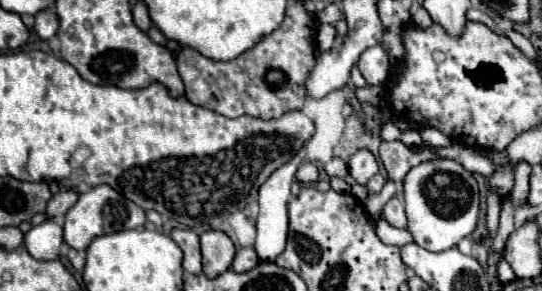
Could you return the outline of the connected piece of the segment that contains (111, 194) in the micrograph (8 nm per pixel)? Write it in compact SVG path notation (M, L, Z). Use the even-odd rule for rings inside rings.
M99 185L93 187L91 191L79 195L77 203L67 211L65 215L65 243L77 251L85 251L89 243L107 233L117 233L117 231L127 231L127 229L137 229L143 227L147 221L145 211L137 207L133 201L125 199L121 193L111 189L109 185Z

